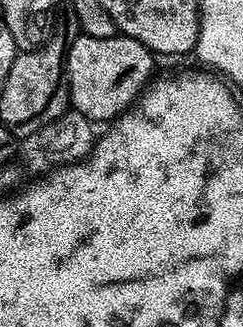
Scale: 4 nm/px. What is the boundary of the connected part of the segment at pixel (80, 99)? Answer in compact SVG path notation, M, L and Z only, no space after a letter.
M78 35L74 42L69 42L64 62L68 101L73 112L84 115L92 123L110 123L121 117L146 93L152 81L154 61L155 54L131 37L115 35L96 39Z

